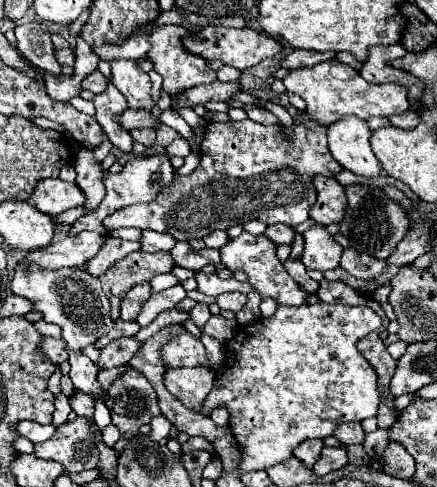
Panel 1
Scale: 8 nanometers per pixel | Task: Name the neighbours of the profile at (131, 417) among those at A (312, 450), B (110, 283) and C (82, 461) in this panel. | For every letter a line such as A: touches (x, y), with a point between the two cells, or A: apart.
A: apart
B: apart
C: apart

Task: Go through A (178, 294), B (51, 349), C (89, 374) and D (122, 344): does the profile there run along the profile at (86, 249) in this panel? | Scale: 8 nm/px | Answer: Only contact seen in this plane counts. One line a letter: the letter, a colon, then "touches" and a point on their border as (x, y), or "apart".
A: apart
B: apart
C: touches (52, 268)
D: apart

